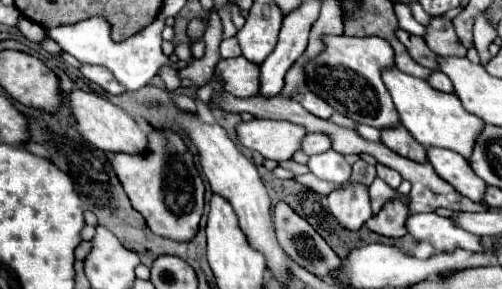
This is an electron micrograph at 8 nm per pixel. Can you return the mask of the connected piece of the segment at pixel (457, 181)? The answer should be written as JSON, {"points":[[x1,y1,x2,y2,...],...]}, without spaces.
{"points":[[428,147,426,157,434,171,444,181,448,181,458,193,466,195,472,201,484,201,482,191,486,191,486,183,480,177,476,177,476,173,470,169,468,161,462,155,450,149]]}

